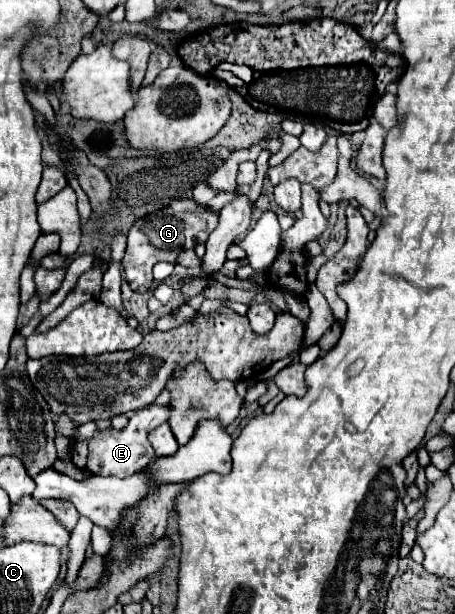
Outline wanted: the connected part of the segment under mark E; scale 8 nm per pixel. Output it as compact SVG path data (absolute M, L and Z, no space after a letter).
M149 405L145 409L139 409L131 419L125 431L115 431L115 429L107 429L97 433L95 437L91 437L89 443L89 457L87 457L87 469L93 475L105 477L105 475L117 475L117 477L127 477L133 473L143 471L153 459L155 459L155 451L147 441L147 433L161 425L163 421L169 419L169 407L167 405Z

